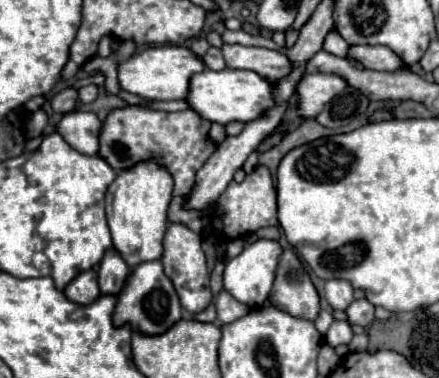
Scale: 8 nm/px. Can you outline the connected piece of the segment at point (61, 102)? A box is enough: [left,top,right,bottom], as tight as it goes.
[50,87,78,115]

